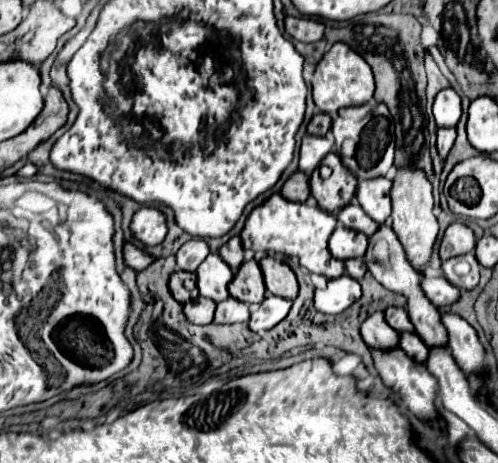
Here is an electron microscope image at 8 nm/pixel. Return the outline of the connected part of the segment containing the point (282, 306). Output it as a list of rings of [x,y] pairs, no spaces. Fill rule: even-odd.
[[[268,294],[258,308],[252,308],[250,328],[254,332],[264,332],[264,330],[274,328],[280,320],[286,318],[286,314],[290,312],[290,306],[292,306],[290,300]]]

